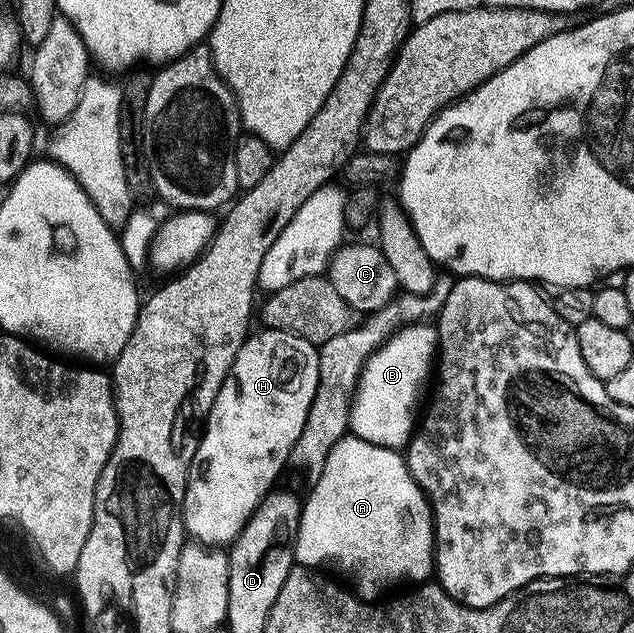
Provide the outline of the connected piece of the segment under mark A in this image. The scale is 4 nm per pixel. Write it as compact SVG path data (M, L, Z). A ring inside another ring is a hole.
M349 435L343 441L338 442L319 481L315 482L312 495L308 501L303 504L300 515L300 529L296 532L296 560L305 569L314 569L317 571L332 571L328 569L341 569L344 573L352 573L351 584L354 586L354 592L362 601L376 603L381 600L380 597L387 589L392 589L395 585L400 585L409 577L415 583L428 583L433 580L434 570L436 568L436 518L432 511L432 502L424 493L424 489L416 480L412 478L412 472L408 469L407 460L397 450L383 449L380 446L372 446L364 442L362 438Z

